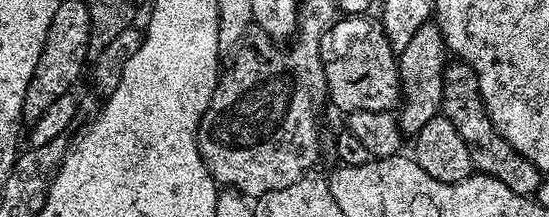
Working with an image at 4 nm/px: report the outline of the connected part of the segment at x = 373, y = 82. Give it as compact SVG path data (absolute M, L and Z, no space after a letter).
M374 25L367 35L362 35L339 59L326 63L326 90L329 102L335 103L343 113L352 111L393 112L402 102L402 72L398 70L398 55L388 41L381 26Z

